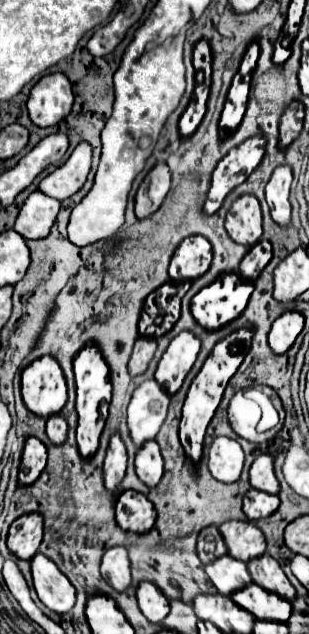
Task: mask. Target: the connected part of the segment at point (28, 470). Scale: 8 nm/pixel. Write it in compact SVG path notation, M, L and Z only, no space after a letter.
M28 437L26 445L24 445L24 453L22 453L20 473L18 473L20 485L34 483L40 477L40 473L44 471L46 459L48 459L46 445L40 439L36 439L36 437Z

